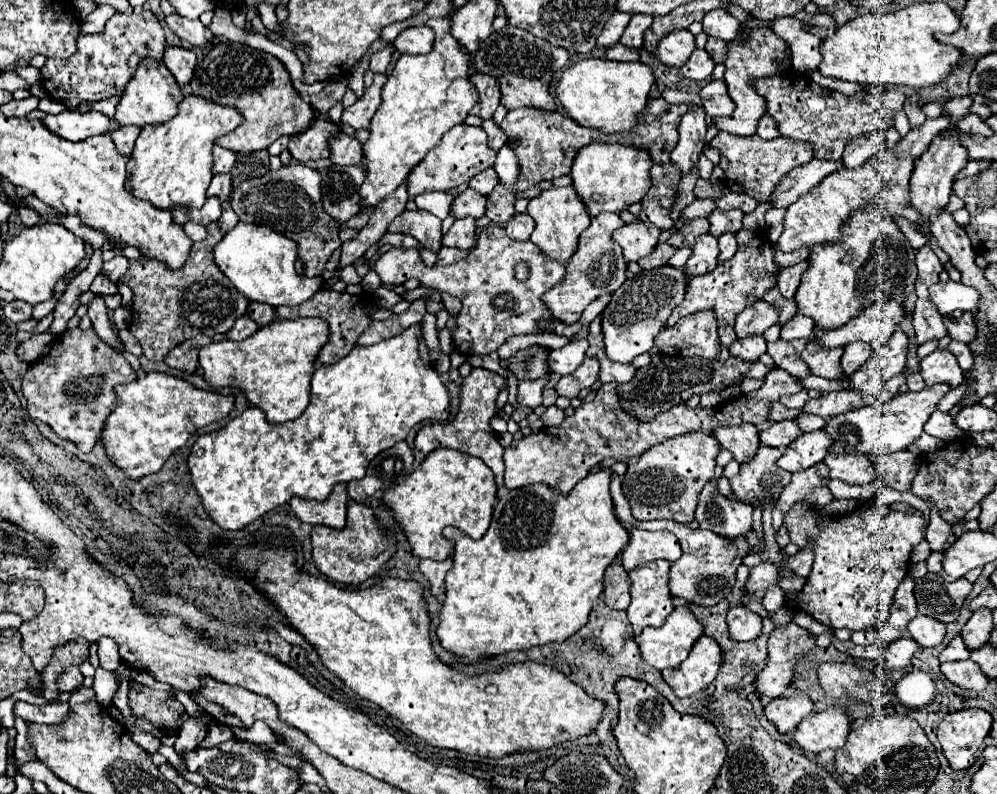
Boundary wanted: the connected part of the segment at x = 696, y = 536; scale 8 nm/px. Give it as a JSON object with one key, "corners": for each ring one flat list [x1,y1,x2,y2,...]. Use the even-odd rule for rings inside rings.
{"corners":[[648,521,648,523,640,523,638,527,640,529,652,529,652,527,668,529,678,537,682,545,682,557,670,565,668,585,674,597,682,597,684,601,694,603,694,605,710,607,710,605,720,603,732,591,732,585,736,581,736,569,750,549,744,537,736,541,728,541,724,537,718,537,712,531,688,529,686,525,680,525,674,521]]}

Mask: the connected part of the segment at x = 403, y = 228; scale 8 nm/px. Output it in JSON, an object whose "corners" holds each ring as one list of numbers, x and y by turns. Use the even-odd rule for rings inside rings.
{"corners":[[404,211,388,225,388,233,406,233,418,239,426,249,440,251,442,247,442,233,440,233,440,219,428,211]]}

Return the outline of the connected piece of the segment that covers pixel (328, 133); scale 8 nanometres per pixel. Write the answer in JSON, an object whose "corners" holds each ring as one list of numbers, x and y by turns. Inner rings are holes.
{"corners":[[320,117,298,137,290,139,288,151,292,157,300,163,312,161,312,159,326,159,328,153,328,139,338,131,340,127,330,121,320,121]]}

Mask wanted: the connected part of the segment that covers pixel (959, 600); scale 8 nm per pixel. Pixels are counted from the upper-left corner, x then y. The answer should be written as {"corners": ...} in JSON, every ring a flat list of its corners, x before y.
{"corners":[[926,573,922,579,918,579,914,587,918,611,942,623,950,623,958,617,960,607,964,605,970,591,972,583,968,579,946,583,940,575,932,573]]}

